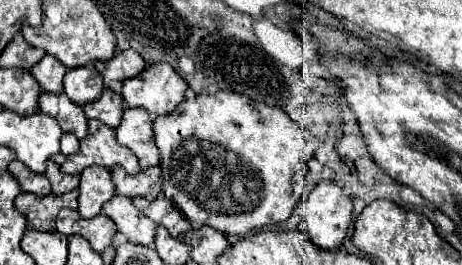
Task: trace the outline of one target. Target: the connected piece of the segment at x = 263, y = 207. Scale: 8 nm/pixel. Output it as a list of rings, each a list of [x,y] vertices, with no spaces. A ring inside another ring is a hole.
[[[230,89],[218,90],[214,95],[196,95],[192,99],[182,101],[170,115],[156,117],[154,119],[154,139],[156,139],[156,145],[158,145],[158,149],[162,153],[162,163],[160,163],[162,165],[162,179],[164,179],[164,191],[162,193],[170,201],[176,203],[176,207],[188,217],[188,221],[192,223],[194,229],[198,229],[202,225],[210,225],[210,227],[218,229],[220,233],[224,233],[224,235],[238,235],[238,237],[244,237],[244,235],[252,233],[252,229],[258,229],[258,227],[264,227],[264,225],[282,223],[294,213],[294,209],[298,207],[298,203],[302,199],[304,187],[306,187],[306,171],[308,171],[306,163],[308,163],[308,159],[312,159],[312,155],[318,149],[318,139],[312,133],[308,133],[306,129],[302,129],[282,109],[256,103],[250,97],[240,95],[236,91],[230,91]],[[208,153],[214,153],[214,161],[208,159]]]

